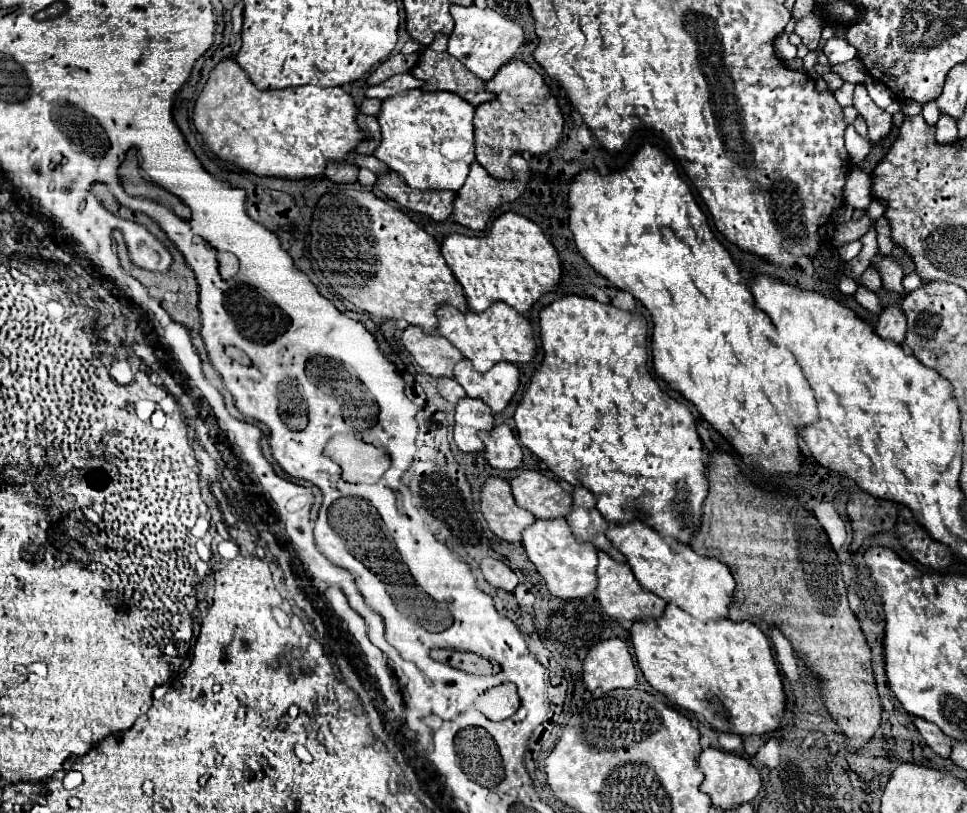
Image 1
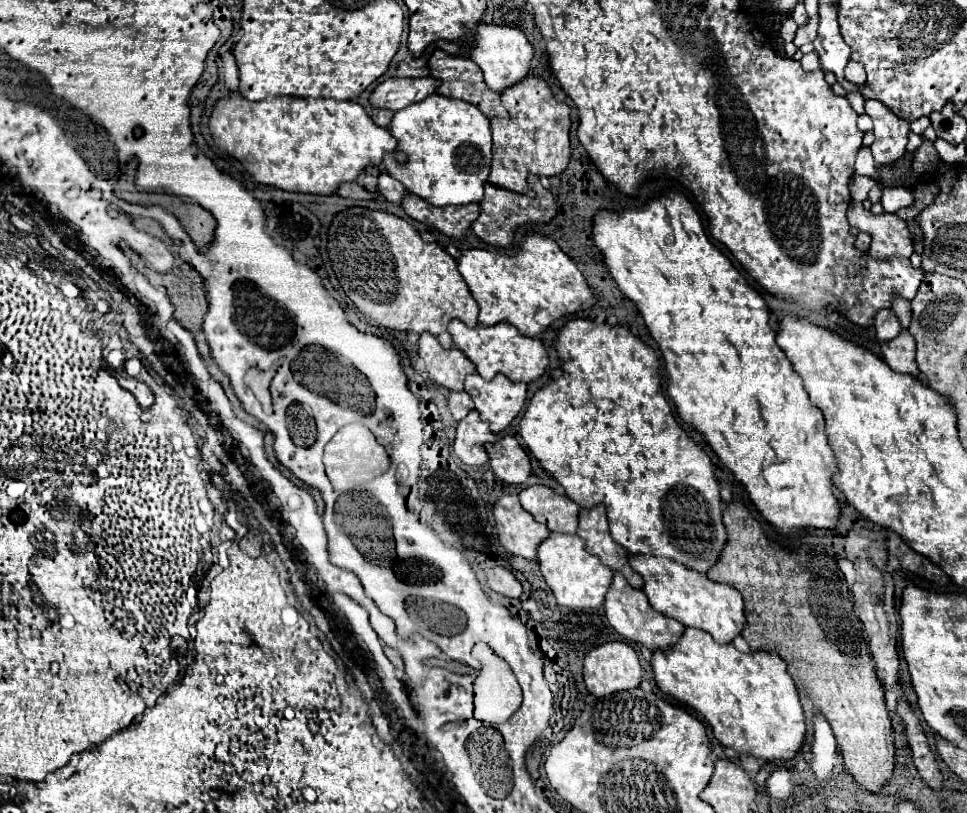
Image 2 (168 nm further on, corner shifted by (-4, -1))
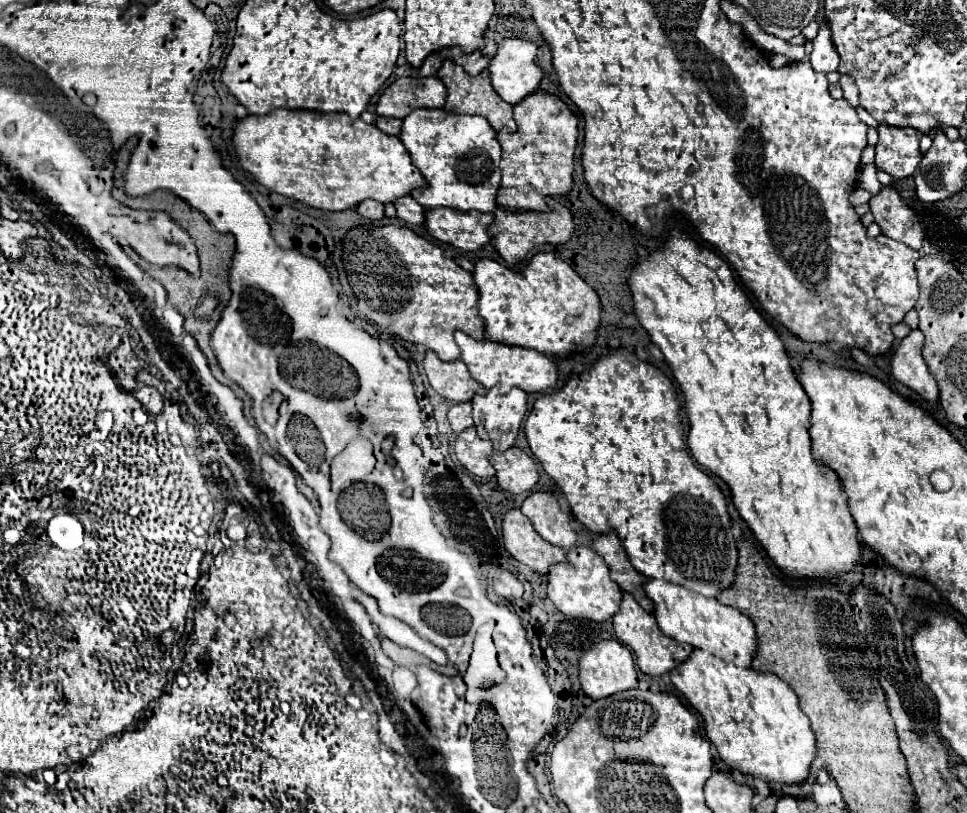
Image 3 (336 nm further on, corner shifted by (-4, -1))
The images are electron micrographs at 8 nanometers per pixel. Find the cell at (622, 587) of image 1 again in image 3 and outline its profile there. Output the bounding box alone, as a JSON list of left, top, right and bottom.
[613,594,693,676]

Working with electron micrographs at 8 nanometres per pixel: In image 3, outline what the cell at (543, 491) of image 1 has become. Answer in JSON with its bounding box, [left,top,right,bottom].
[521,492,577,550]

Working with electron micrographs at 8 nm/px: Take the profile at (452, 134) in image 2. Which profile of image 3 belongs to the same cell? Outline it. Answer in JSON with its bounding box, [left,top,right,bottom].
[401,108,501,212]

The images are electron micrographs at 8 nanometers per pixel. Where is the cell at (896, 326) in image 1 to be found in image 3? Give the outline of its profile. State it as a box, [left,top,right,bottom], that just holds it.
[891,330,939,402]

